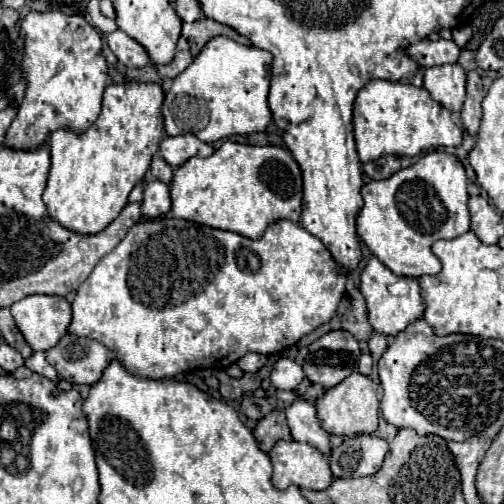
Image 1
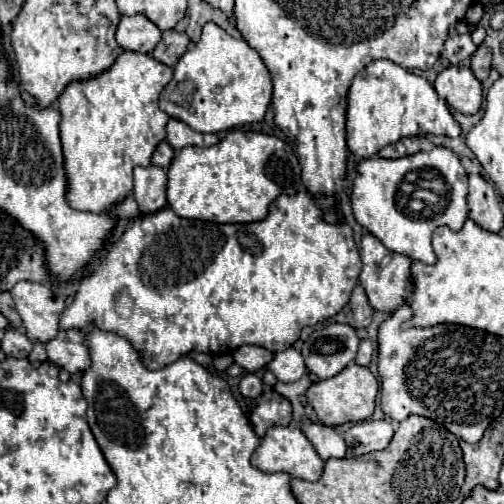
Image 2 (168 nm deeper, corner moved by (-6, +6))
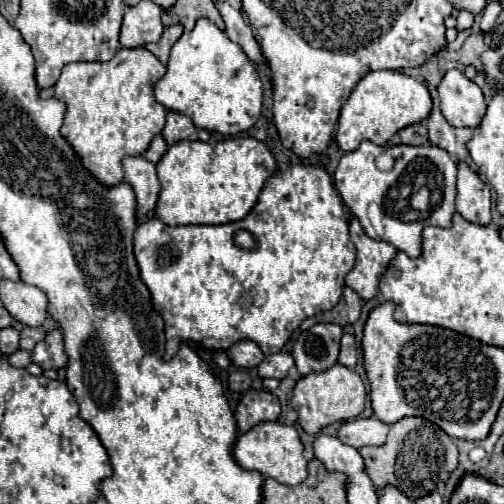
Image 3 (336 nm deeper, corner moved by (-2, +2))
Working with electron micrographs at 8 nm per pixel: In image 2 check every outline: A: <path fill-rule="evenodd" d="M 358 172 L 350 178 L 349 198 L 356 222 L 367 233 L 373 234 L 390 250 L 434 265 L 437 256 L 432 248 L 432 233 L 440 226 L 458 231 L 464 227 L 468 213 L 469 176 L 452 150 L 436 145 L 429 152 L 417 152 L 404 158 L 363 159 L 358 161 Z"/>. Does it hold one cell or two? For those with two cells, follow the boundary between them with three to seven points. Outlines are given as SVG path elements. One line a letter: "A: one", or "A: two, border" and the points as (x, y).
A: one

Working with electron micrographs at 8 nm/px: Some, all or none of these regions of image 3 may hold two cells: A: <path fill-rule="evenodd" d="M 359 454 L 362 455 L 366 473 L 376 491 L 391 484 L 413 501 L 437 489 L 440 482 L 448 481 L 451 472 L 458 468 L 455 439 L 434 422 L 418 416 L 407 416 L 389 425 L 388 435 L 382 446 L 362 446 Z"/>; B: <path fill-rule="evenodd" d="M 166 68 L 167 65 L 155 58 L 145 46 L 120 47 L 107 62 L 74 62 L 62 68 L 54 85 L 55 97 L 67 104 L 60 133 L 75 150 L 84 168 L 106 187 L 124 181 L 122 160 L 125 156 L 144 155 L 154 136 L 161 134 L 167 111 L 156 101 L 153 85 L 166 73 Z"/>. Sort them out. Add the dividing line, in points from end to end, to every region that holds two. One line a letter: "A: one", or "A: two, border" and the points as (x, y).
A: one
B: one

